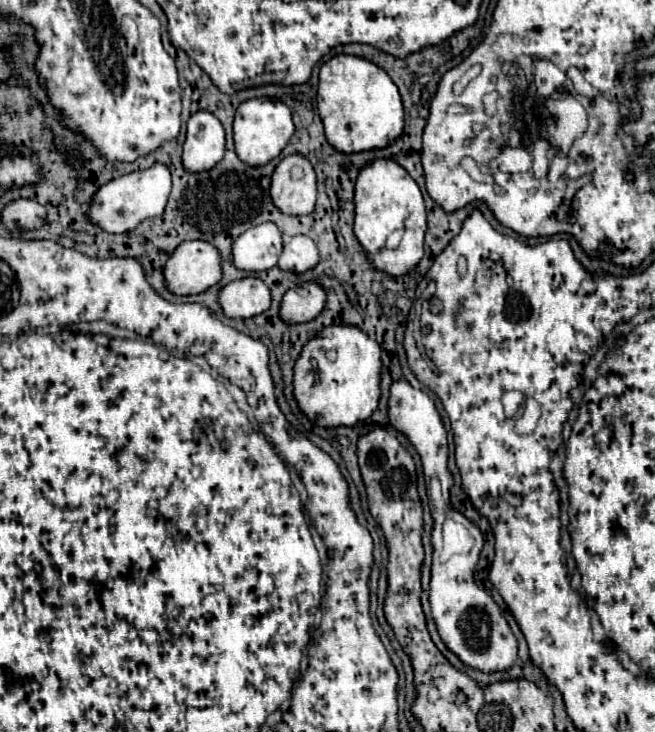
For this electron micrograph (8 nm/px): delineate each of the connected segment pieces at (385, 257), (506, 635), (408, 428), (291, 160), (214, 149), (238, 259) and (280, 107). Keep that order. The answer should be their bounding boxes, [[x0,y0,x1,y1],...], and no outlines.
[[355,159,427,275],[429,507,517,673],[389,381,453,499],[271,155,317,215],[183,111,225,173],[233,223,281,271],[233,97,295,165]]

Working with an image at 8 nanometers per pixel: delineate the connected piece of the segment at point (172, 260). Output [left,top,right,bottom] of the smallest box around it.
[165,241,223,295]

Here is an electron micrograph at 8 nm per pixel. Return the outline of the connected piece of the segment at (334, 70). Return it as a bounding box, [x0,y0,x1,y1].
[317,55,403,153]

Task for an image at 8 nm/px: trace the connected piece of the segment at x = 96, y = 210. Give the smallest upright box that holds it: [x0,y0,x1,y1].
[87,163,171,233]

